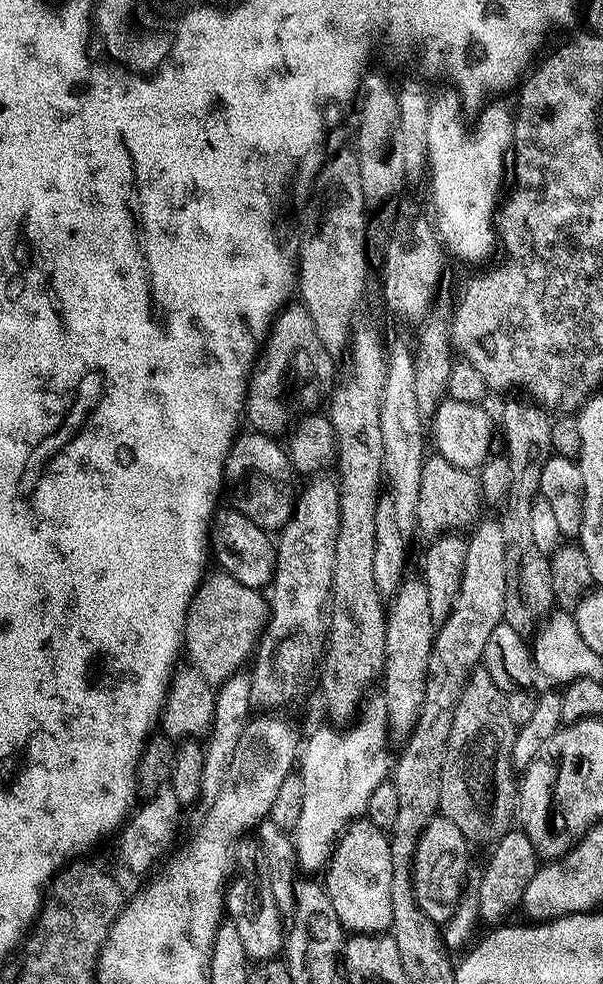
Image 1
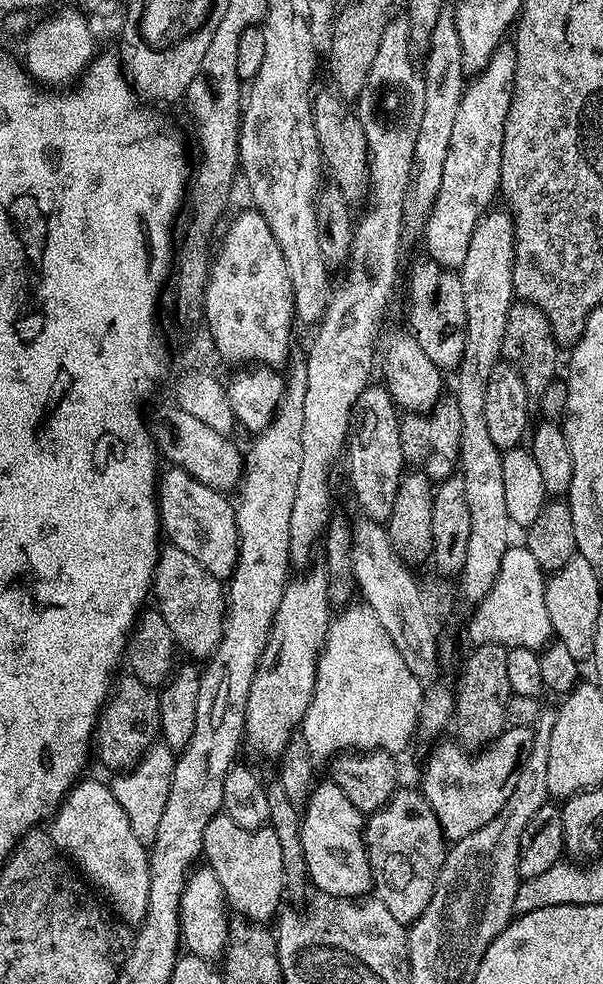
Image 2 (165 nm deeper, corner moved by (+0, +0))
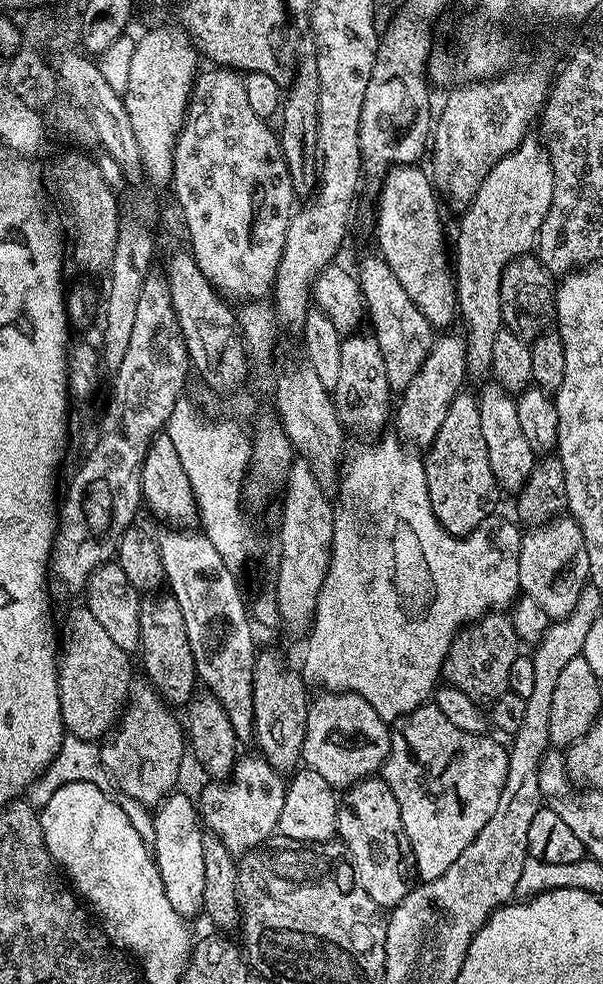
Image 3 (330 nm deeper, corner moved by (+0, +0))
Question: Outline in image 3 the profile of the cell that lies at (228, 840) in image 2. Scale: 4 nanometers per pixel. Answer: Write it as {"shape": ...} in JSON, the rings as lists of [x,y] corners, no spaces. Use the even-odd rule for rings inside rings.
{"shape":[[[241,755],[232,774],[223,782],[208,782],[198,795],[198,811],[203,827],[211,835],[222,838],[226,842],[226,850],[234,854],[251,852],[261,847],[280,826],[282,802],[288,789],[285,777],[270,766],[263,756]]]}

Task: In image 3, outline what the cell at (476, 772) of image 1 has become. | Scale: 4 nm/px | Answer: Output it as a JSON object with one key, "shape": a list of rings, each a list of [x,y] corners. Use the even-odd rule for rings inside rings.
{"shape":[[[489,614],[481,616],[475,624],[469,624],[456,633],[454,642],[448,651],[448,657],[444,659],[442,676],[451,687],[462,690],[473,700],[475,704],[490,706],[503,692],[508,691],[508,679],[510,678],[510,666],[522,655],[522,645],[518,634],[514,634],[512,621],[504,614]]]}

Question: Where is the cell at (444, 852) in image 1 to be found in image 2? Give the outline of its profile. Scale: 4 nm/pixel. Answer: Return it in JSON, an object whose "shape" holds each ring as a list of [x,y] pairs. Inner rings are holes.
{"shape":[[[397,787],[396,792],[386,802],[386,806],[371,813],[364,826],[364,845],[372,871],[375,899],[380,900],[382,906],[386,906],[386,910],[390,910],[390,914],[394,914],[394,918],[398,918],[398,922],[405,926],[412,925],[422,914],[422,910],[430,906],[430,898],[434,894],[436,879],[442,870],[446,855],[444,831],[430,802],[426,802],[423,792],[412,788]]]}

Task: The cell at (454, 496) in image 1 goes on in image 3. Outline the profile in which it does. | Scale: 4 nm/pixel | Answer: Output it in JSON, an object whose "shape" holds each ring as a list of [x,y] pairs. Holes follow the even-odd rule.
{"shape":[[[373,254],[360,264],[358,271],[360,292],[363,296],[363,307],[367,319],[372,319],[371,331],[374,333],[378,346],[382,350],[382,358],[388,367],[389,377],[396,375],[407,377],[410,370],[415,370],[426,362],[434,343],[434,329],[418,310],[414,302],[410,302],[410,294],[402,290],[402,282],[394,278],[394,270],[384,261],[383,256]]]}

